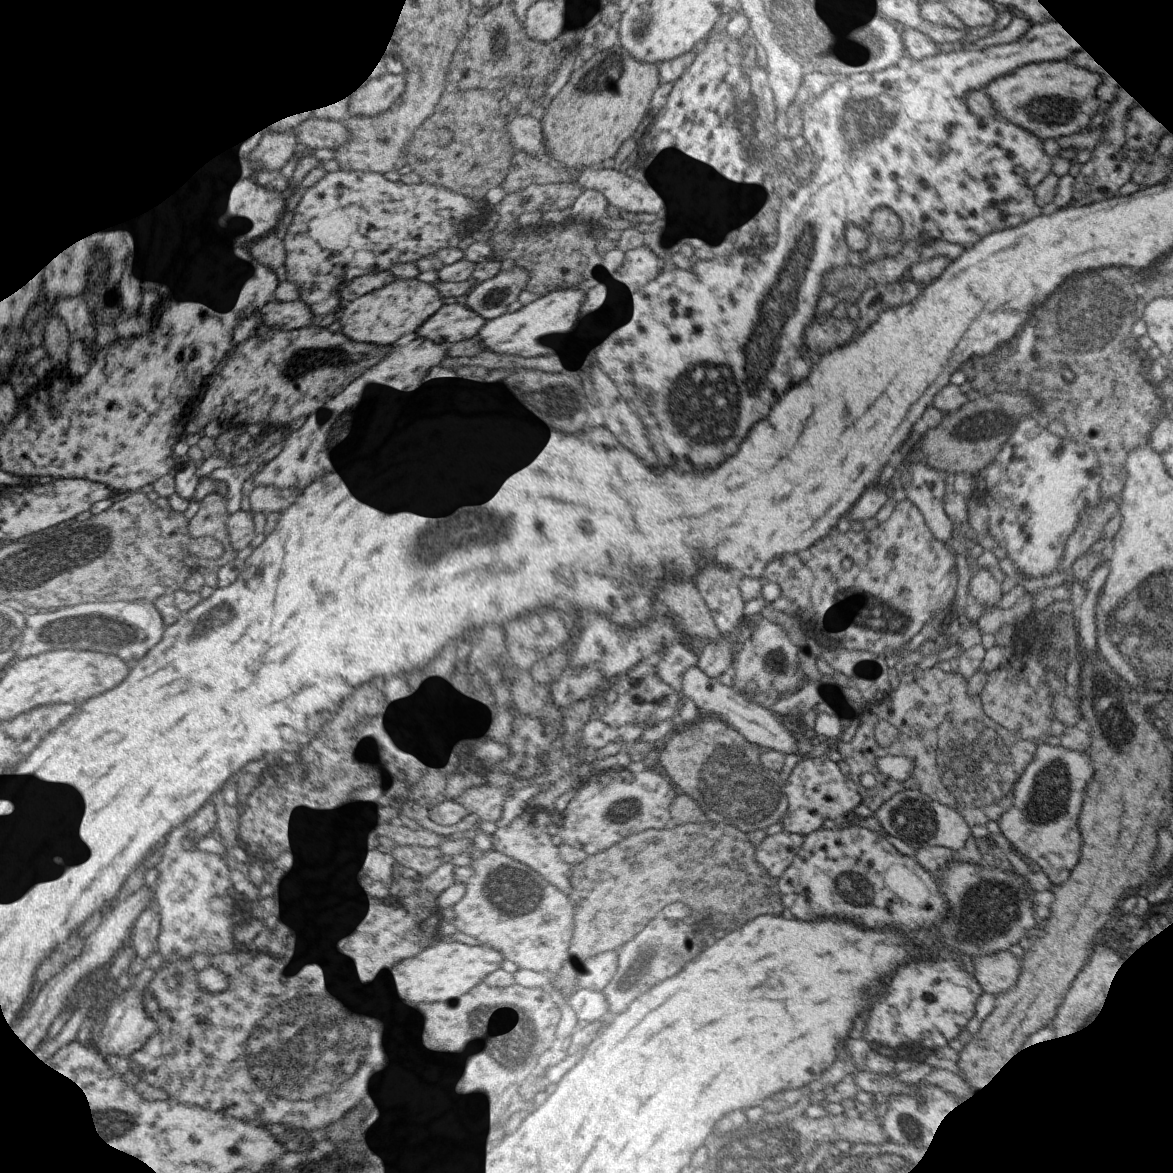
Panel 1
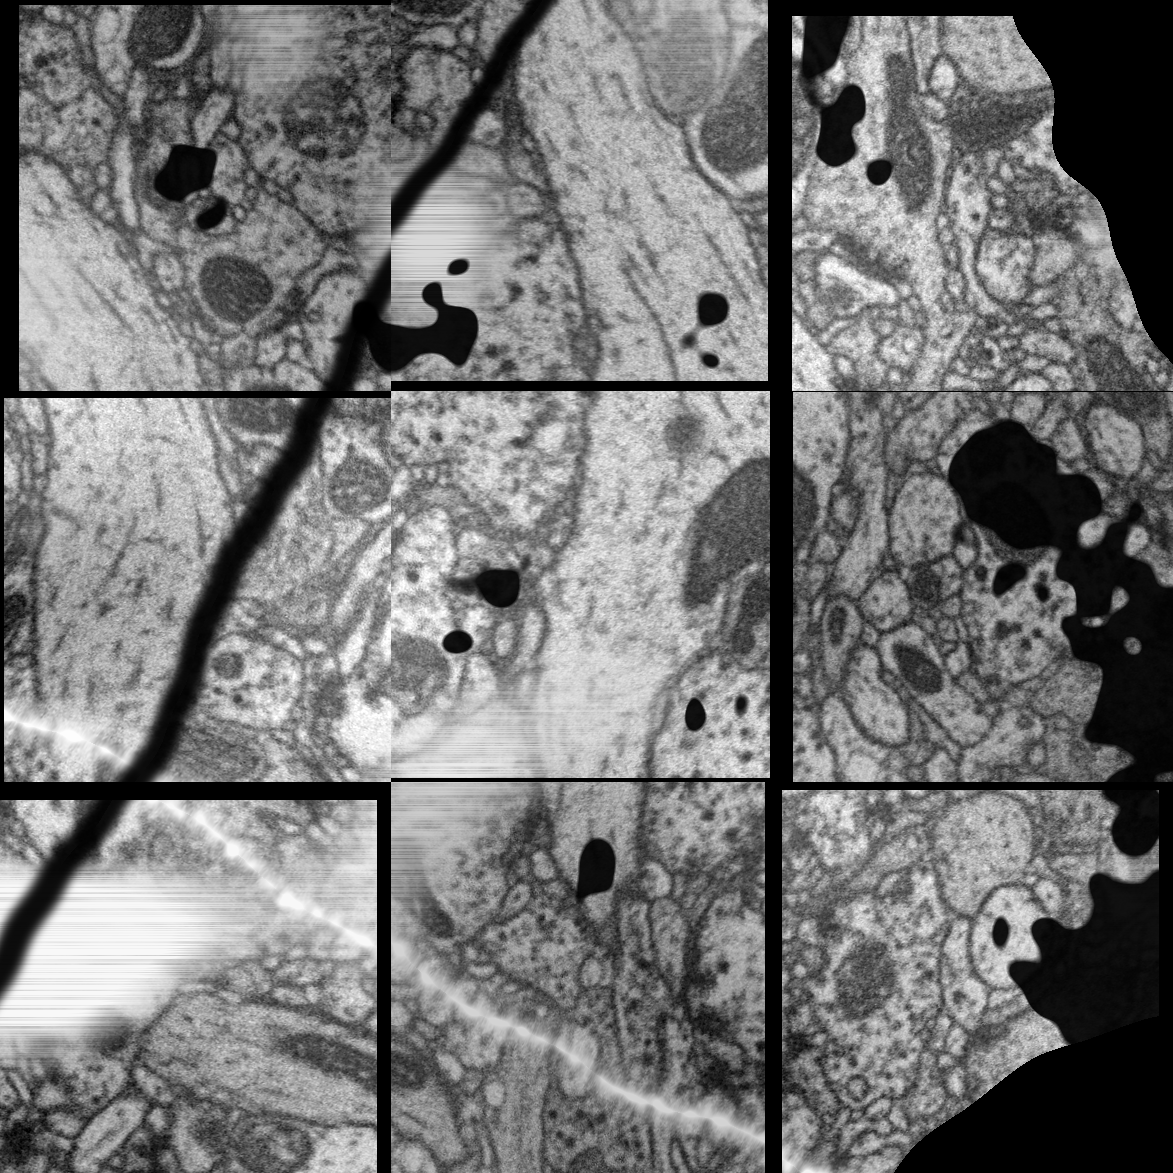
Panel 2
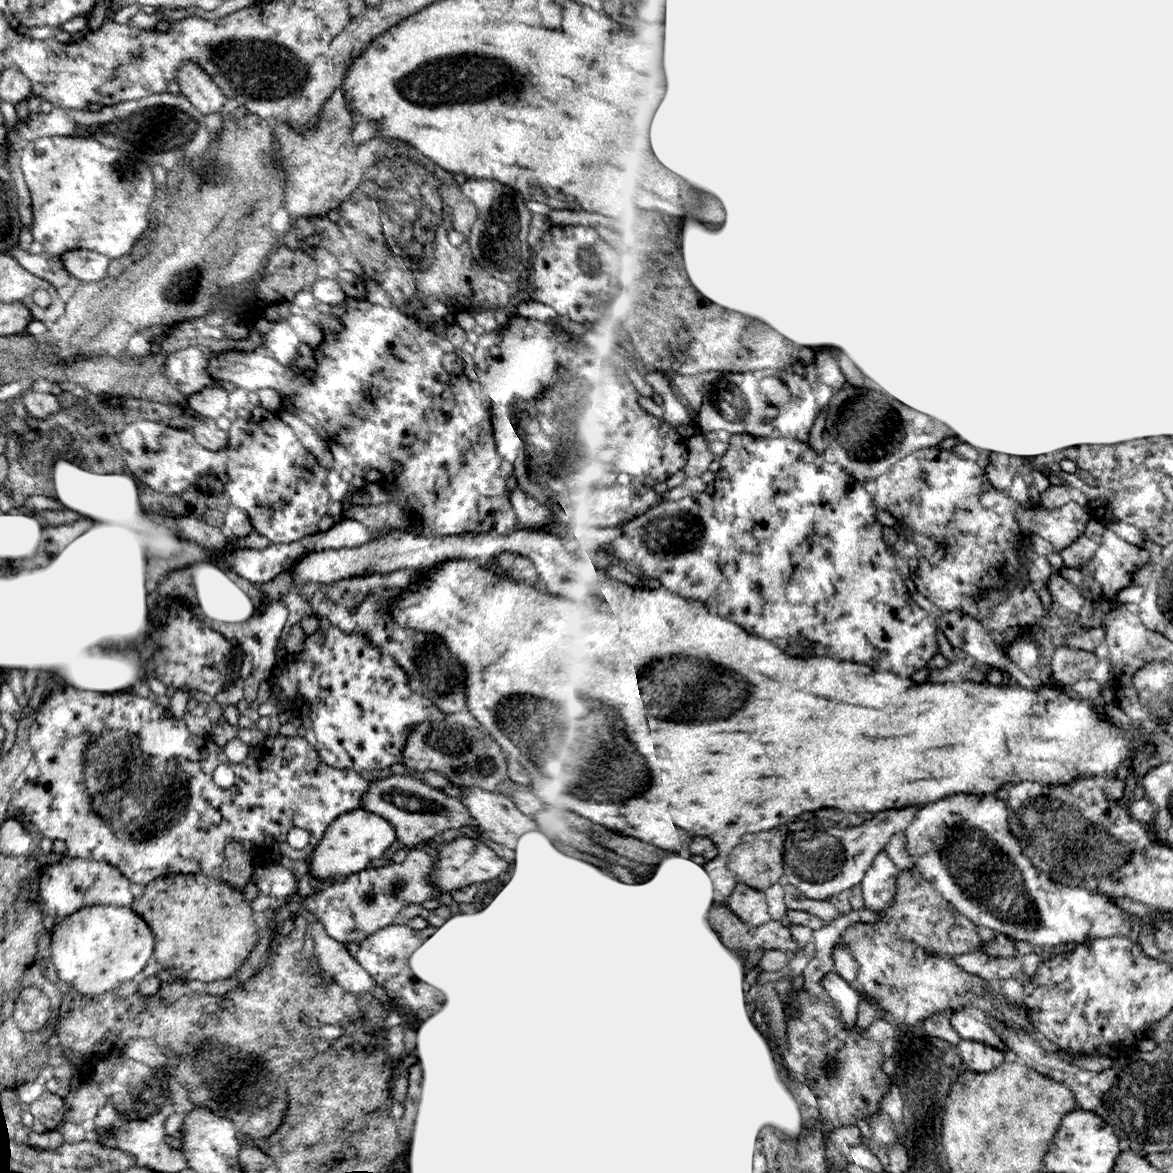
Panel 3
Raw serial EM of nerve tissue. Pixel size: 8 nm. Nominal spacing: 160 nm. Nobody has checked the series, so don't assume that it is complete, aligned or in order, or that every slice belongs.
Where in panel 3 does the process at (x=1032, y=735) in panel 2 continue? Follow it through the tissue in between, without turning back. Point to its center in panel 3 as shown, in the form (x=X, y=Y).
(x=333, y=957)

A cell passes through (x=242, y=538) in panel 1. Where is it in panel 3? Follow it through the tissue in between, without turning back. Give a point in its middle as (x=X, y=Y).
(x=758, y=862)

